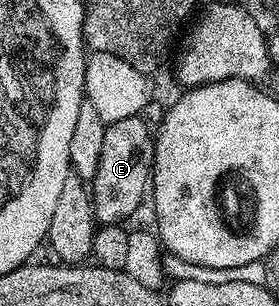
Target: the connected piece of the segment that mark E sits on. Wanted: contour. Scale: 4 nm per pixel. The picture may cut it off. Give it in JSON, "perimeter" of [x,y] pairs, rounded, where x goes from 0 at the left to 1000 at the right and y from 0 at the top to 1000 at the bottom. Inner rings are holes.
{"perimeter":[[[487,379],[423,399],[398,402],[376,415],[369,444],[369,497],[355,497],[355,549],[348,569],[326,588],[326,644],[333,650],[333,706],[362,732],[434,732],[462,712],[505,673],[505,657],[523,657],[527,624],[541,608],[541,572],[548,565],[548,467],[556,461],[552,428],[538,402],[516,382]]]}

